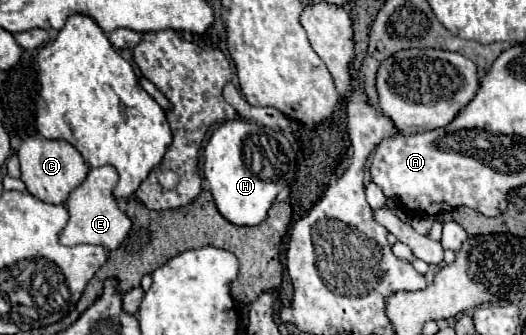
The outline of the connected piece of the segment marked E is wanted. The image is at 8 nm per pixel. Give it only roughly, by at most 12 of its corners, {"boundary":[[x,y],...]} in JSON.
{"boundary":[[114,167],[90,169],[66,199],[60,243],[116,249],[130,231]]}

